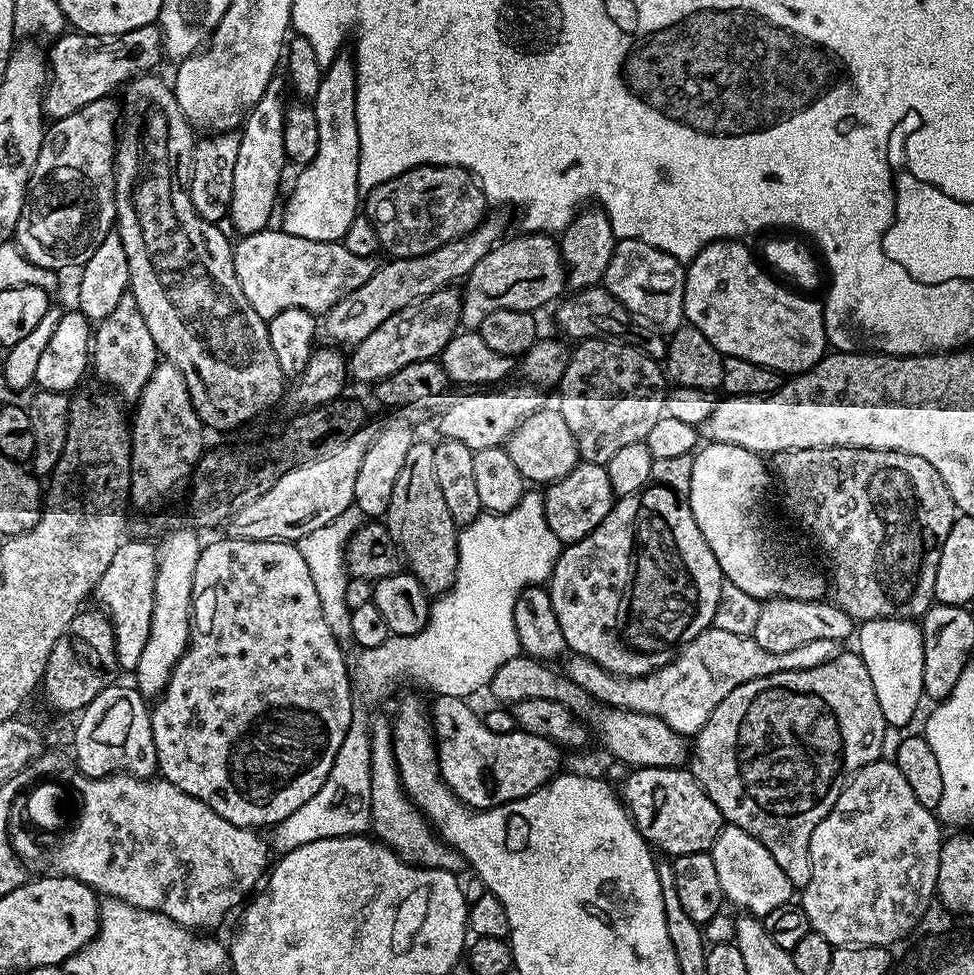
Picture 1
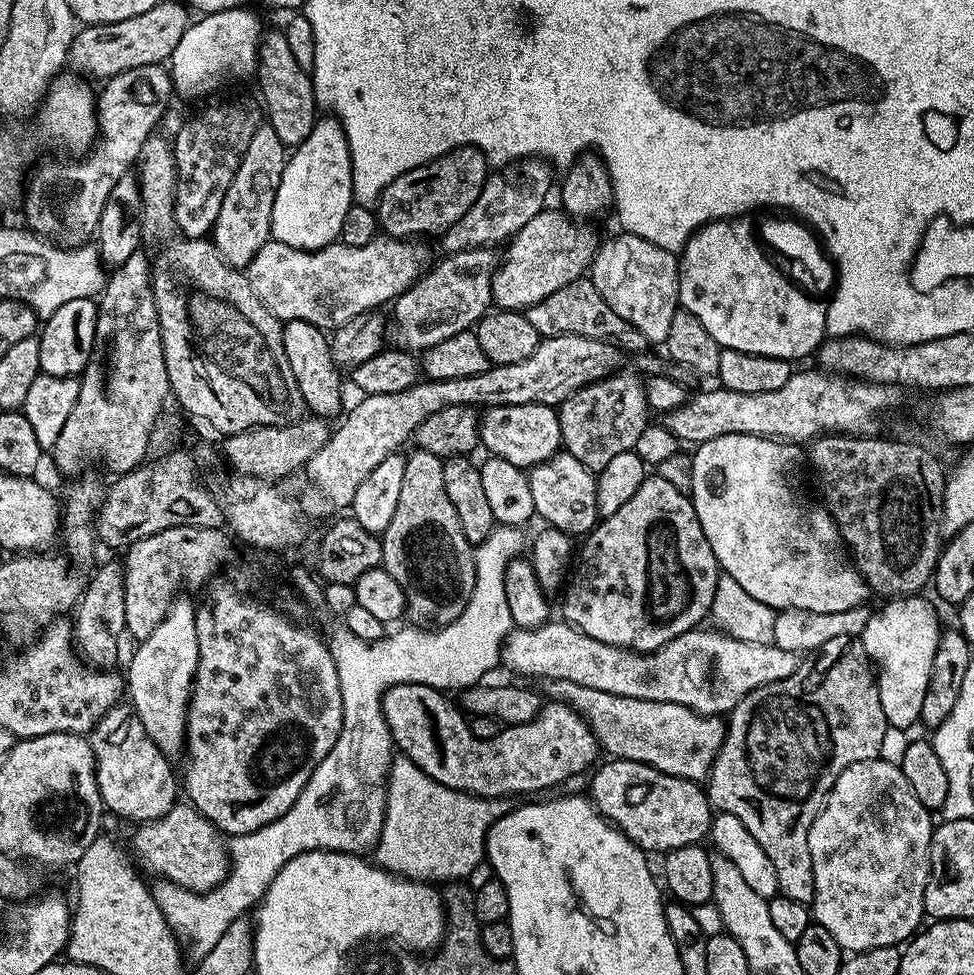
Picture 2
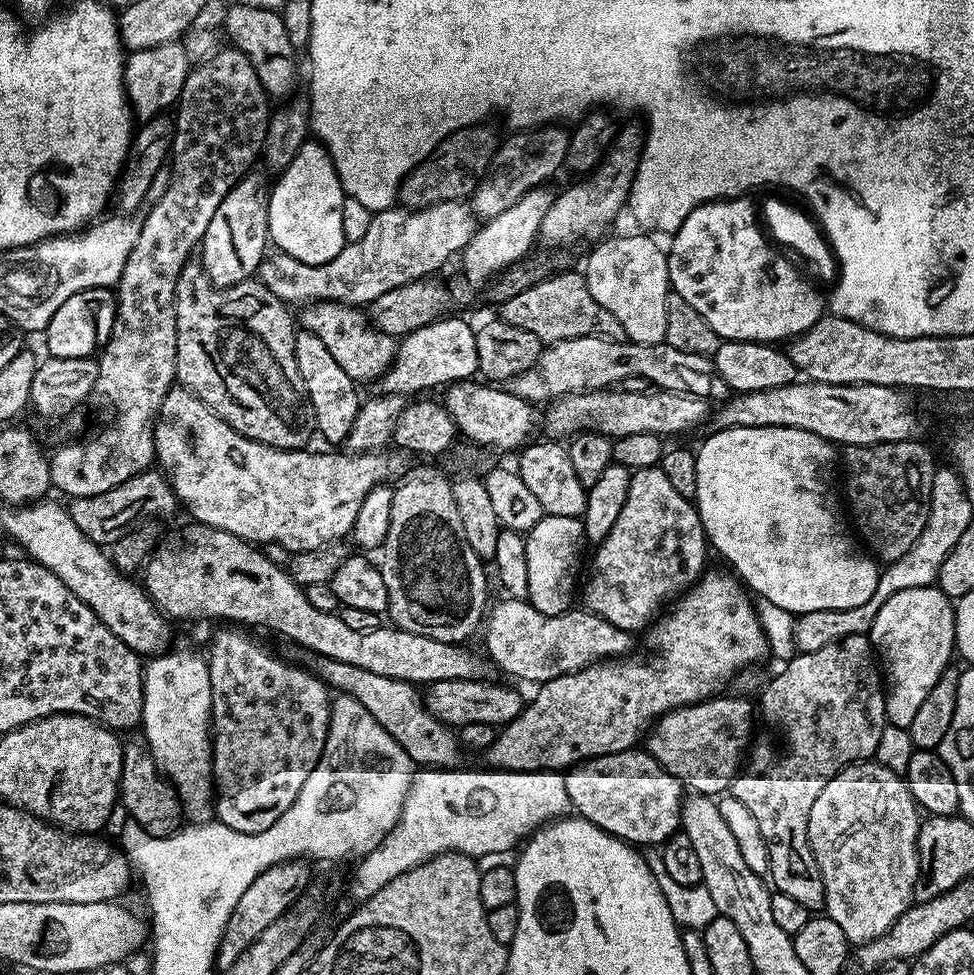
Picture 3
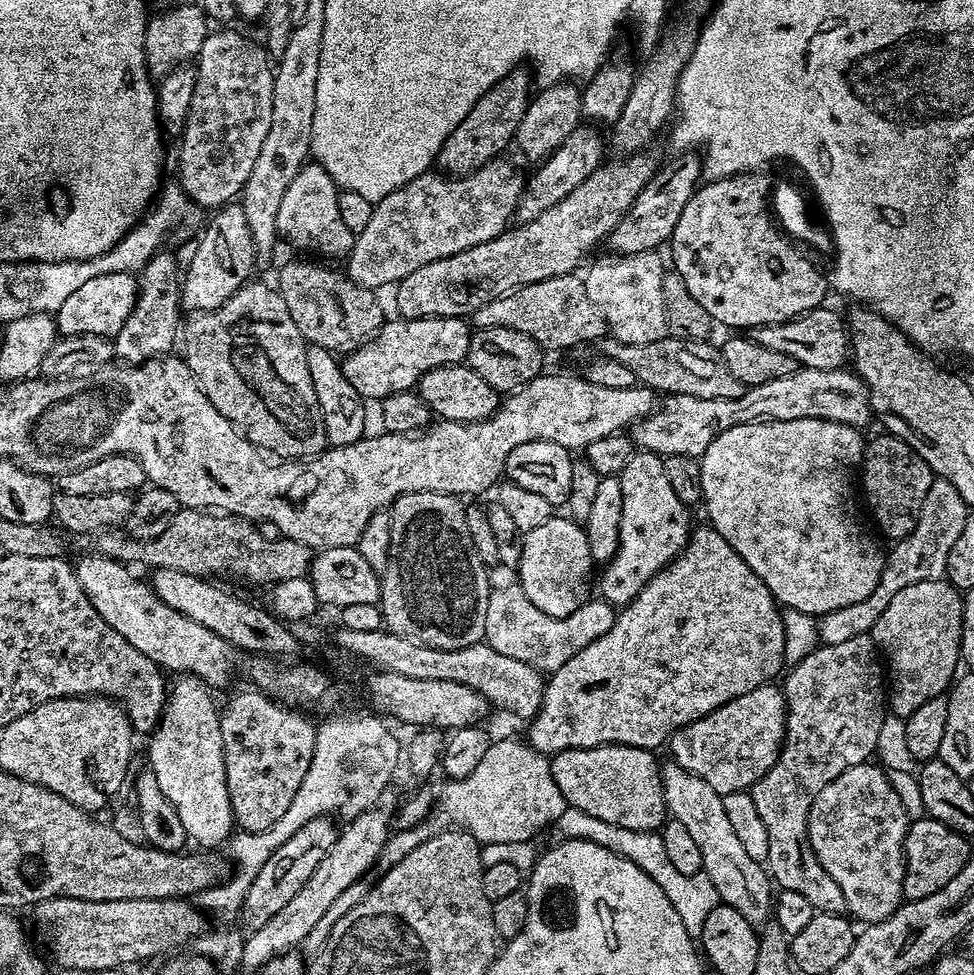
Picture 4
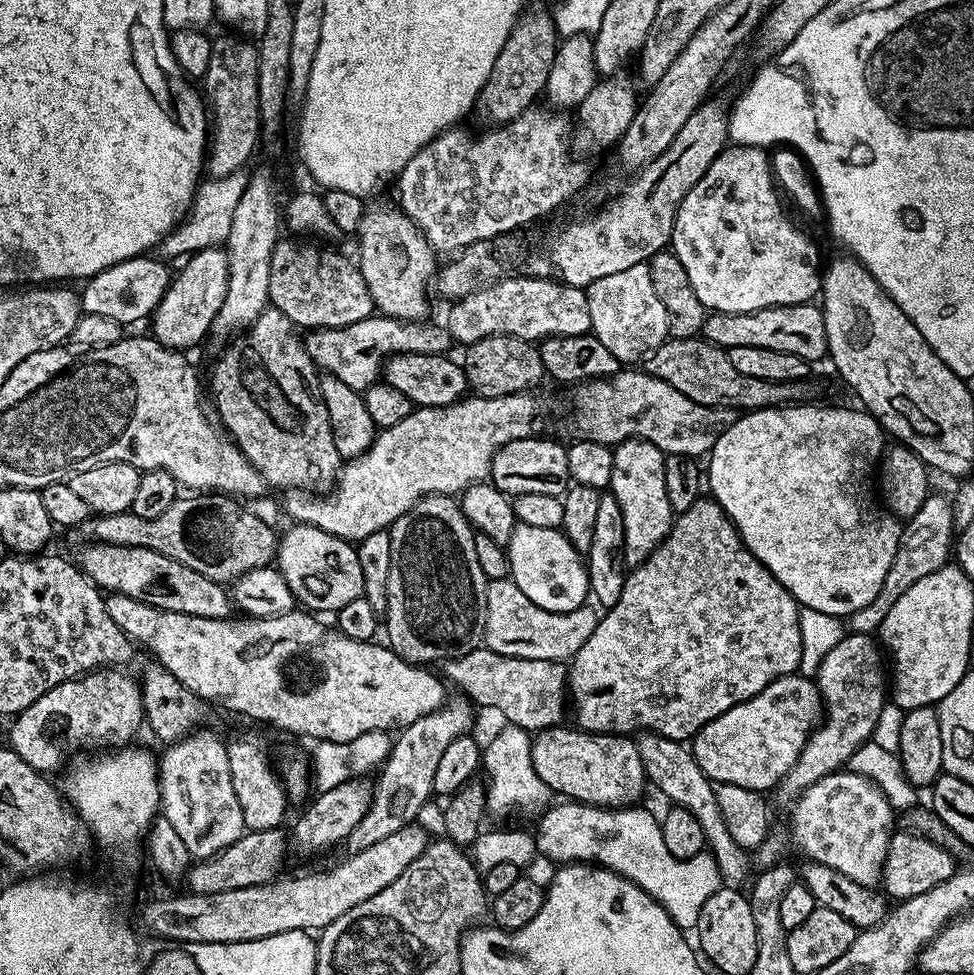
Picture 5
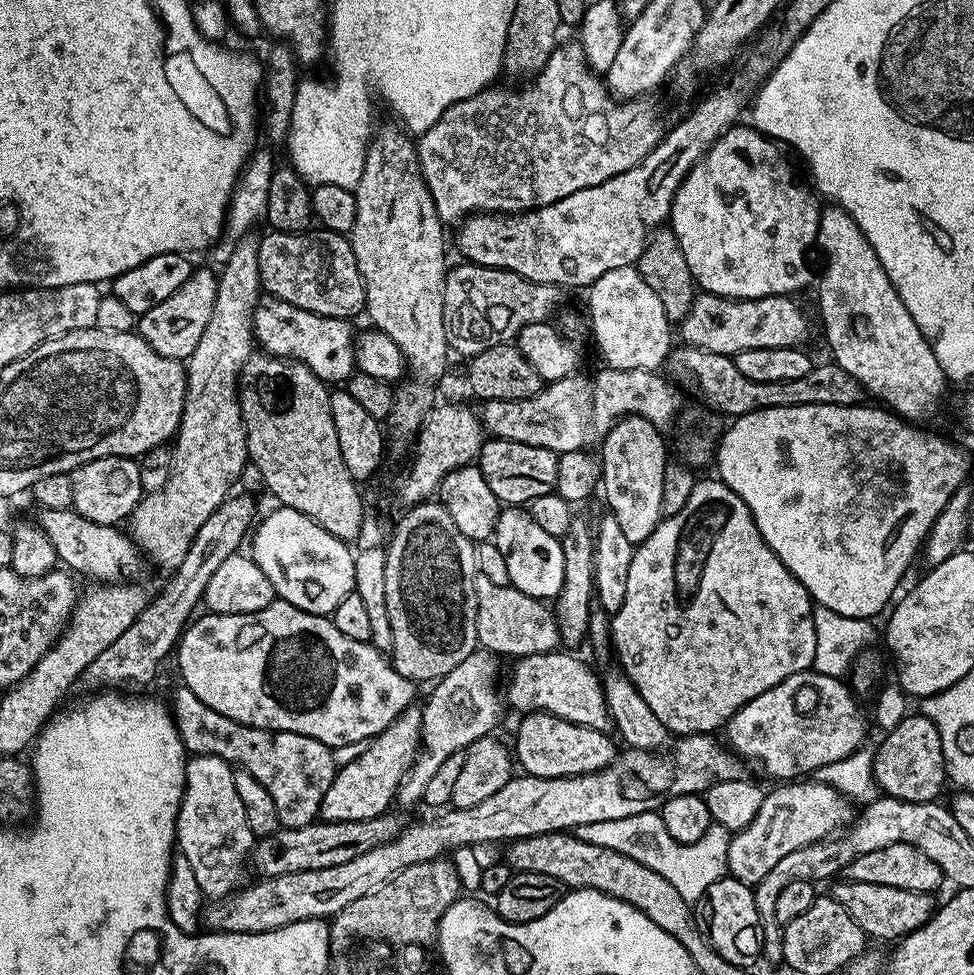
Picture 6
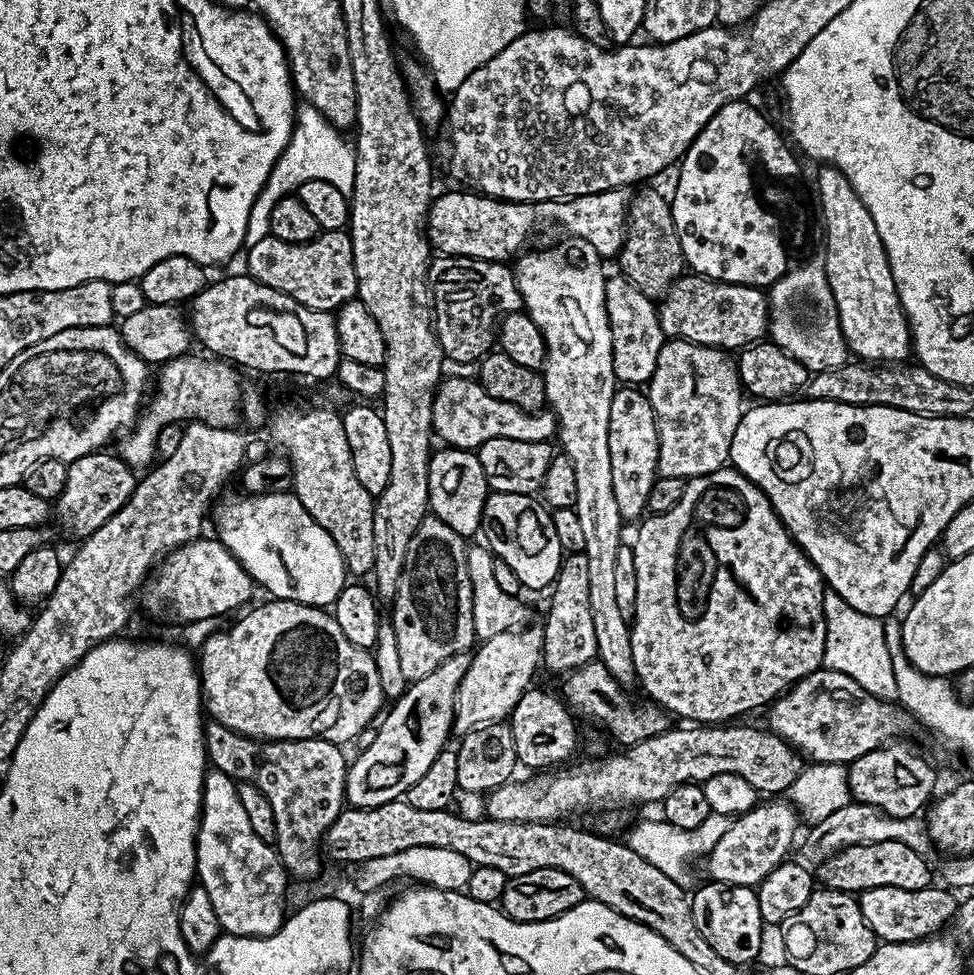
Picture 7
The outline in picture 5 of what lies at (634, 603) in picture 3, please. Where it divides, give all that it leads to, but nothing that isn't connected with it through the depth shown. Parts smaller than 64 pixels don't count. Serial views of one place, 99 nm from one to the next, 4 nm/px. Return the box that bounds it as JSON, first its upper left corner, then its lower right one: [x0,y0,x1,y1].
[610,440,674,565]

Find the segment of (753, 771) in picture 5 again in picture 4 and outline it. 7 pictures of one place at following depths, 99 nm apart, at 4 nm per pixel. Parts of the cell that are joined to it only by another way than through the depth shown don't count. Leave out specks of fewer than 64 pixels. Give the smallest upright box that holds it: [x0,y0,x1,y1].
[670,682,787,796]

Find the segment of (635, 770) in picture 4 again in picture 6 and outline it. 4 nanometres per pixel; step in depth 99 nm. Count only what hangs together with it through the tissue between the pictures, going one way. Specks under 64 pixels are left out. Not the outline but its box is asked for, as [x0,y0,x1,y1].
[514,712,618,778]

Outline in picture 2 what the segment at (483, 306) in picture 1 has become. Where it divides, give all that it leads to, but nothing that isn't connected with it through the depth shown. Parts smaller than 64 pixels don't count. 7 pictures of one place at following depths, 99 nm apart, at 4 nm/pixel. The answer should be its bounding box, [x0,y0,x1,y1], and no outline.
[492,210,602,310]

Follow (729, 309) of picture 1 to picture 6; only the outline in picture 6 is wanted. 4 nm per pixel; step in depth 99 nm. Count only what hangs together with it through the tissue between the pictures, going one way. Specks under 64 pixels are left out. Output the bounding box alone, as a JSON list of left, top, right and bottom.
[670,126,821,300]

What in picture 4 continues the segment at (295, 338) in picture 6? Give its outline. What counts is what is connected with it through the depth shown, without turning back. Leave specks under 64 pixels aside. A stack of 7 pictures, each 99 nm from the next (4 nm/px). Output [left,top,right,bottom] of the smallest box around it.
[343,316,470,402]

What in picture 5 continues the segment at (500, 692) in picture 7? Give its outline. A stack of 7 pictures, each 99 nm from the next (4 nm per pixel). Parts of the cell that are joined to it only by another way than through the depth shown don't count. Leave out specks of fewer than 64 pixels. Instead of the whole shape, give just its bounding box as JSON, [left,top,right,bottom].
[346,694,473,853]

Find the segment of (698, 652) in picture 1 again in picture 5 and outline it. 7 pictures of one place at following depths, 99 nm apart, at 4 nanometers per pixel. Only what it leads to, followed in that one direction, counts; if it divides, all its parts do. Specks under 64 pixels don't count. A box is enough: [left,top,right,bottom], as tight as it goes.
[484,578,598,661]

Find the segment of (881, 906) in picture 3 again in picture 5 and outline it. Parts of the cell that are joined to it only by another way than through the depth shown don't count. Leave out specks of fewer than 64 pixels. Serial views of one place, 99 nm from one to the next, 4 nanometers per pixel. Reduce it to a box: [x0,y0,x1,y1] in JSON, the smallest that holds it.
[790,770,894,888]

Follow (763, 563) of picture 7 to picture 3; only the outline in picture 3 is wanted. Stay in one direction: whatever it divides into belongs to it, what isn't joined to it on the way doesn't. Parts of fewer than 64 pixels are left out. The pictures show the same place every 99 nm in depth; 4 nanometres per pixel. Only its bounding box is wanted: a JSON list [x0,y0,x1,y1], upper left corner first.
[486,570,769,772]

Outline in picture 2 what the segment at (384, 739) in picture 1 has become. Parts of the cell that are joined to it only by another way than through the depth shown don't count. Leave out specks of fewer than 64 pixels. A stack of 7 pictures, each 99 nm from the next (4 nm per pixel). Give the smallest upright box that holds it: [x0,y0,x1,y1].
[374,754,506,882]

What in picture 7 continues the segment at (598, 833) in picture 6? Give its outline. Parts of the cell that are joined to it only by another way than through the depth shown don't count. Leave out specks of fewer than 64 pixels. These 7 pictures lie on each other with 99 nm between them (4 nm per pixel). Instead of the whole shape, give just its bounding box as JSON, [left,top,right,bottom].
[626,812,733,890]

